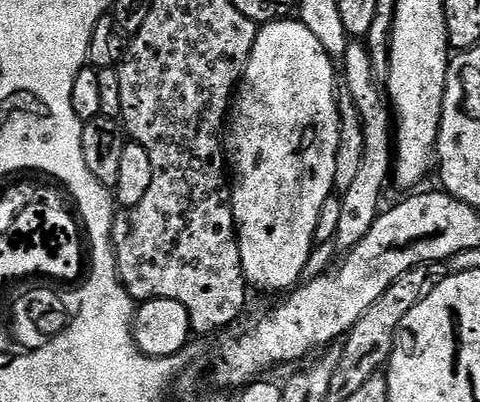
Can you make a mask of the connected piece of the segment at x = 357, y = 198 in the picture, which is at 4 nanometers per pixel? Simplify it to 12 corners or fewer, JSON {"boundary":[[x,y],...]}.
{"boundary":[[362,40],[341,81],[365,127],[361,172],[341,194],[335,244],[349,251],[378,219],[393,173],[393,110]]}

